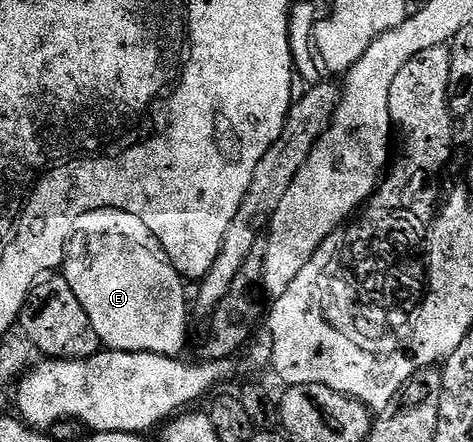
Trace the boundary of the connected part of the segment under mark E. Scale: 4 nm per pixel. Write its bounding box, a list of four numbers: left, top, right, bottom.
[61,206,188,357]

